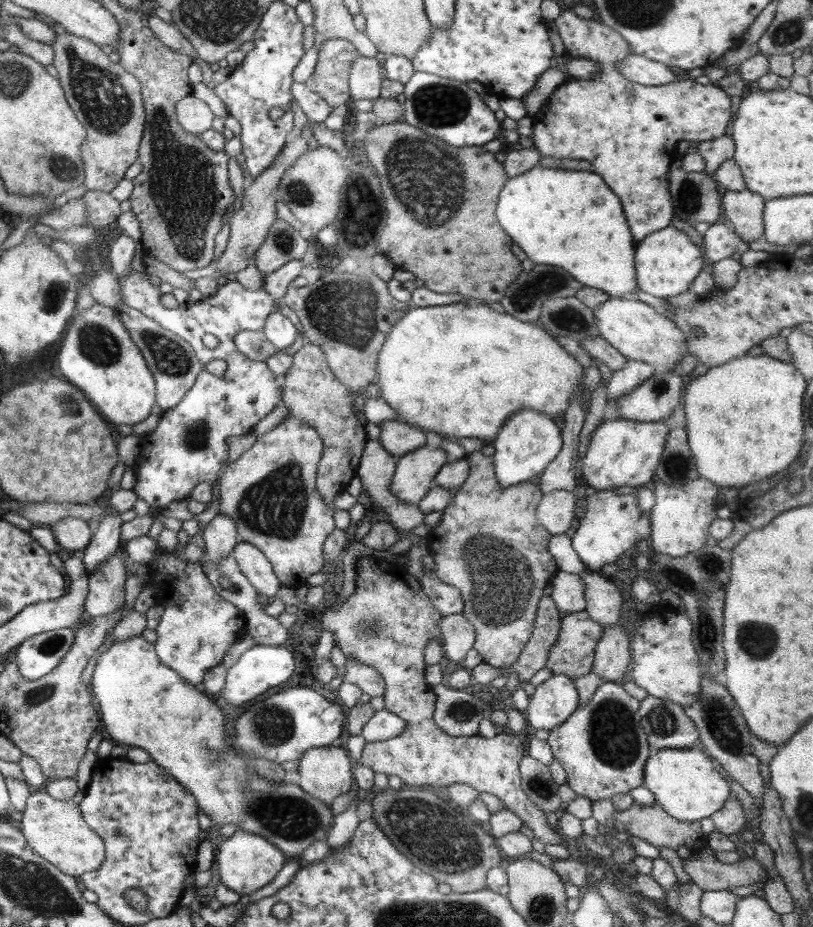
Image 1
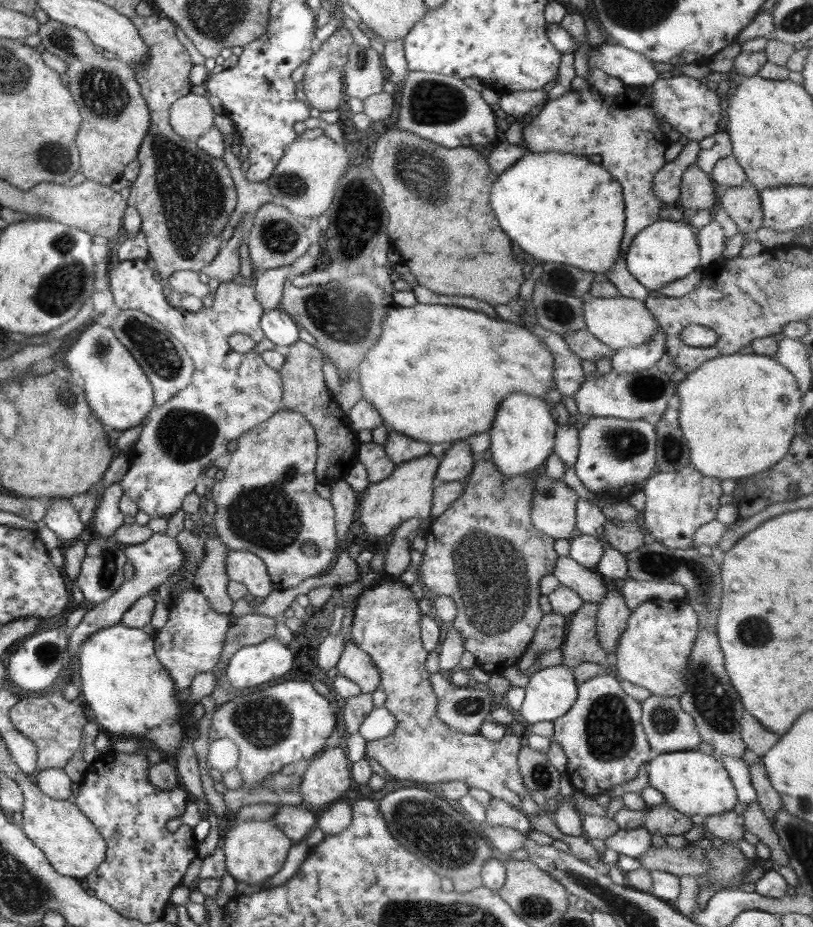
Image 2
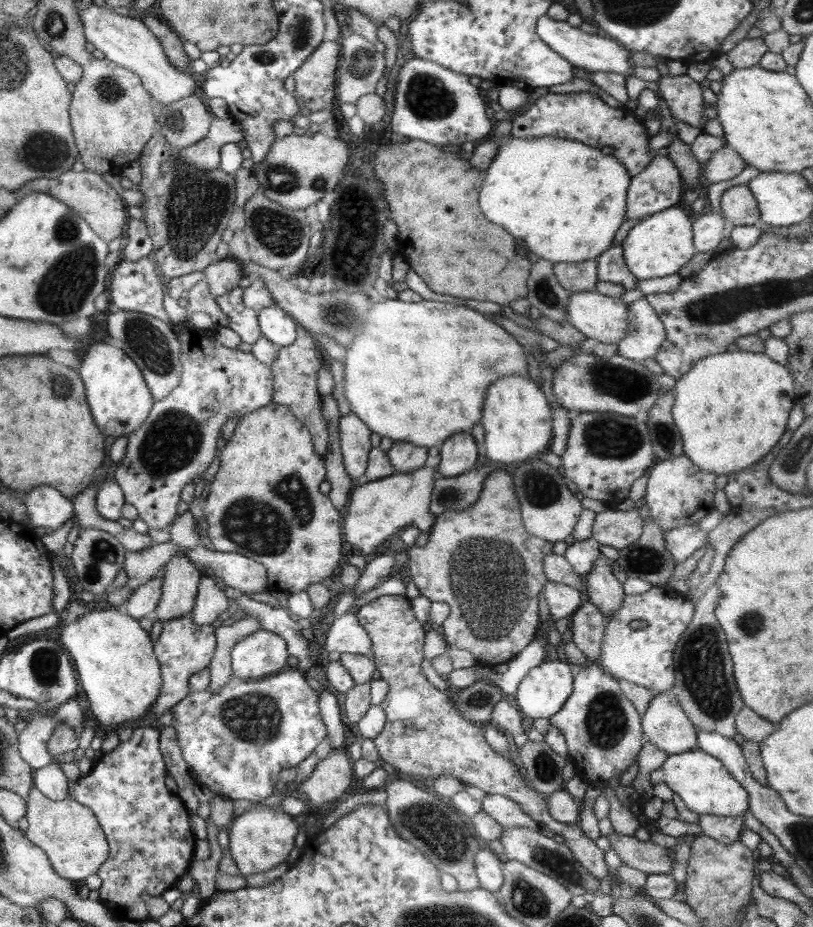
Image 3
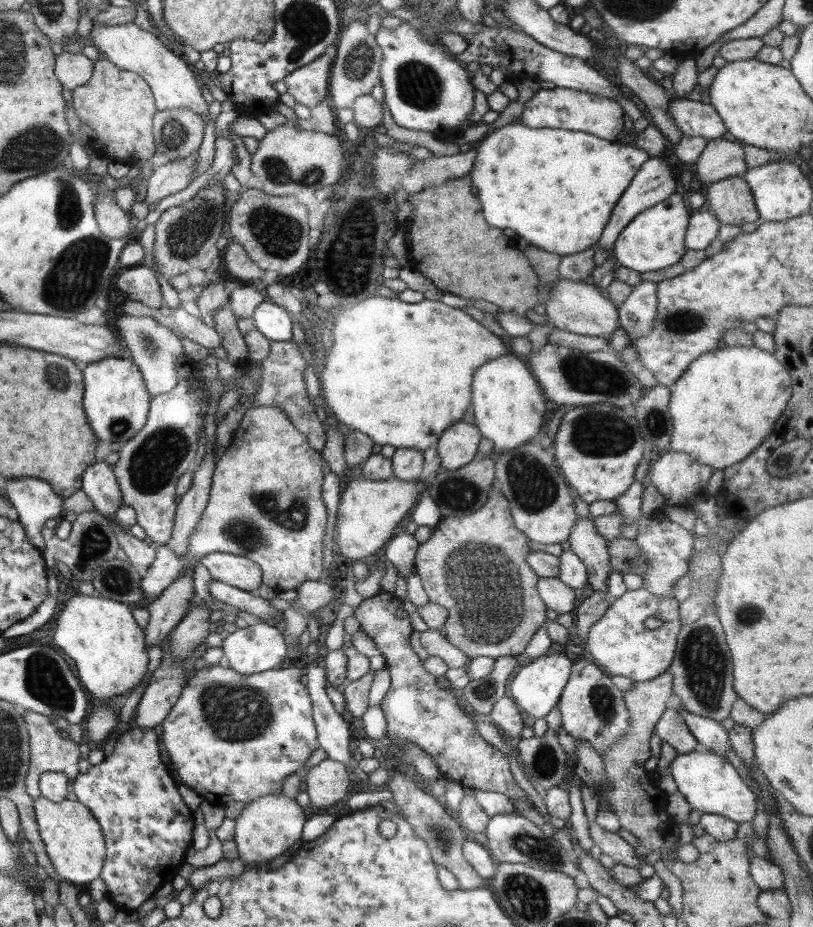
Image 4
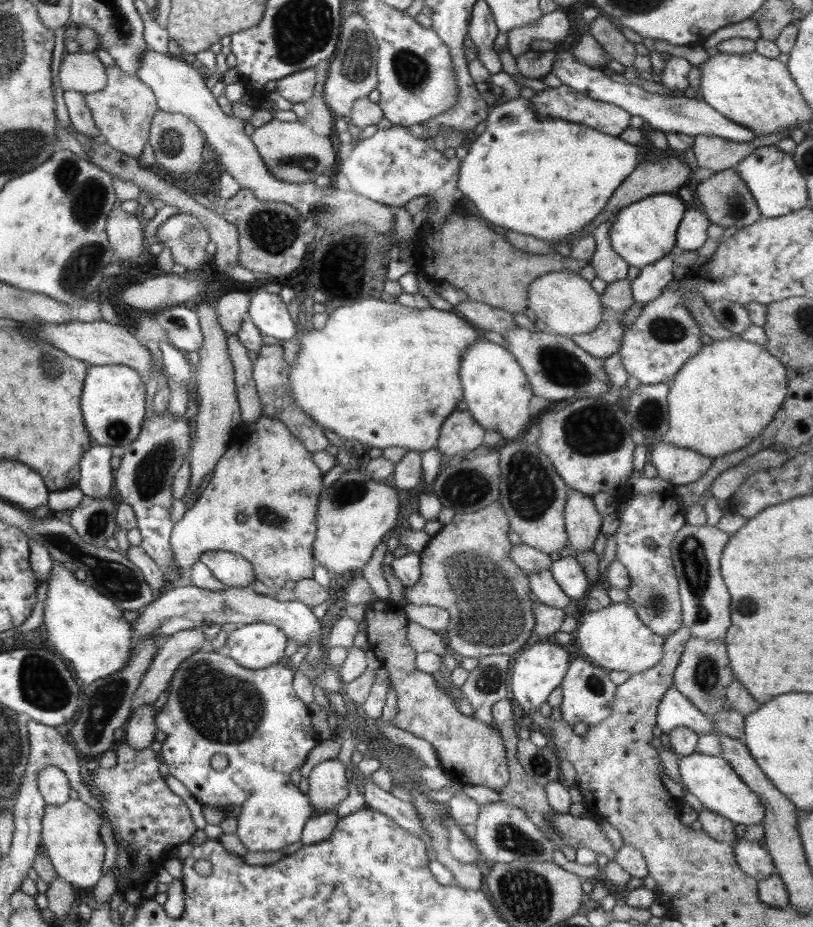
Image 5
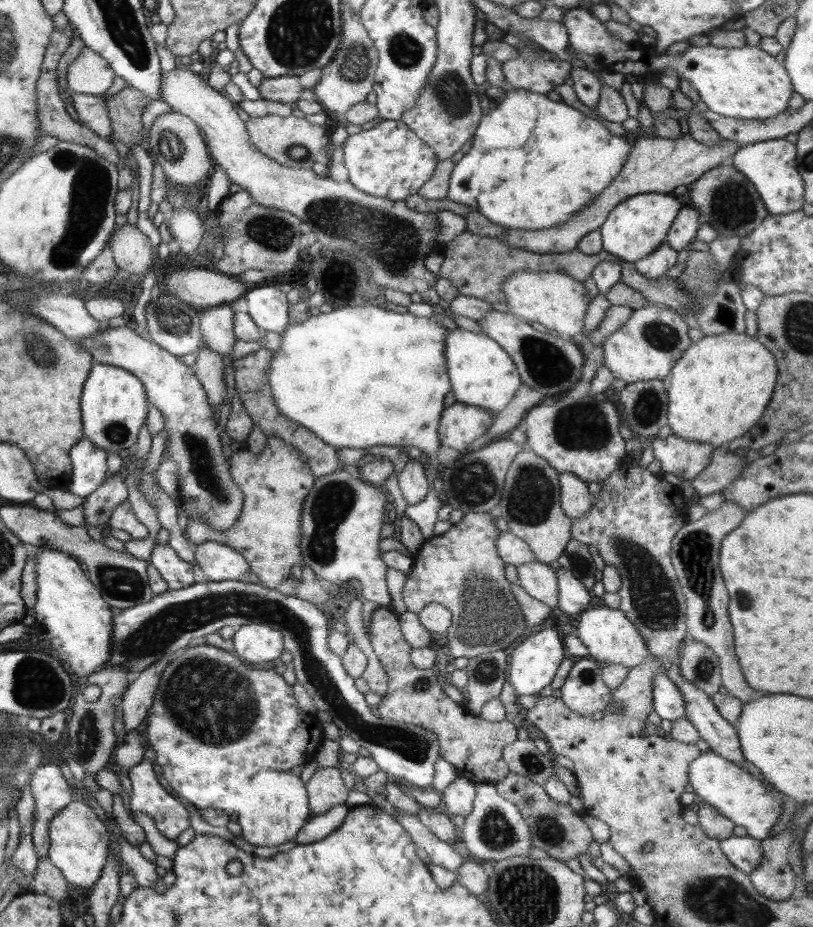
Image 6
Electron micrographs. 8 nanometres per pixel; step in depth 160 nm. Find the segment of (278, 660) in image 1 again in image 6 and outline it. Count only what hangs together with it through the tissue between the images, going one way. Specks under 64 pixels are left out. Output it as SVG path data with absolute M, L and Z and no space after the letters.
M258 622L237 628L237 632L230 637L236 656L248 662L270 662L284 650L282 634Z

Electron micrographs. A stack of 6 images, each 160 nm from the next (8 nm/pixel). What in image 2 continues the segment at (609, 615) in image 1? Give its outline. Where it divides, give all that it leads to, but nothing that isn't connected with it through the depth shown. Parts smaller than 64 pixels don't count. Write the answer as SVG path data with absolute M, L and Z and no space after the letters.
M569 556L558 558L554 564L552 579L557 584L578 593L583 603L590 602L597 605L602 603L602 599L607 595L606 588L609 587L607 580L599 573L583 568Z

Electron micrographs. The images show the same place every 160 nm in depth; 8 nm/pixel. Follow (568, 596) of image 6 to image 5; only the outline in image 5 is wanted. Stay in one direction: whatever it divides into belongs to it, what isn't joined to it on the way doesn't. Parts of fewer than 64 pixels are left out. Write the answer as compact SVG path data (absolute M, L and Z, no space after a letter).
M566 556L552 562L550 573L562 592L572 600L580 600L589 592L588 580L584 576L584 570L580 568L580 562L576 562L574 556Z

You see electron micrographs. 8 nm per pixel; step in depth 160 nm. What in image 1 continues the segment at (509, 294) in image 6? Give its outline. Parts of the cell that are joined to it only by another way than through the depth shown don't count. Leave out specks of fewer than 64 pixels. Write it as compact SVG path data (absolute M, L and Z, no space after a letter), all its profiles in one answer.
M611 298L600 304L593 313L601 338L630 360L641 360L656 370L671 372L682 357L689 354L682 331L676 323L640 300Z

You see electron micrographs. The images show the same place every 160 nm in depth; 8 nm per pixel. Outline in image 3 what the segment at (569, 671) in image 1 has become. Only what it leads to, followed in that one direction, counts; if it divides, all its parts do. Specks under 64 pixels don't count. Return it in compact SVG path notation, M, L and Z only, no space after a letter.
M584 600L575 615L575 645L591 663L597 663L601 657L605 622L606 617L588 600Z

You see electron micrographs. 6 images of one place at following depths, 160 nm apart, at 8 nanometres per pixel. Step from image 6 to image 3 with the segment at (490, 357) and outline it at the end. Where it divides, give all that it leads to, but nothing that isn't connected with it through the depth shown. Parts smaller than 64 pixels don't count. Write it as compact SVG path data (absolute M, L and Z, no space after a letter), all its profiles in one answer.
M503 376L486 389L481 423L485 430L485 455L494 464L519 464L530 458L546 457L553 439L552 408L538 384L528 376Z

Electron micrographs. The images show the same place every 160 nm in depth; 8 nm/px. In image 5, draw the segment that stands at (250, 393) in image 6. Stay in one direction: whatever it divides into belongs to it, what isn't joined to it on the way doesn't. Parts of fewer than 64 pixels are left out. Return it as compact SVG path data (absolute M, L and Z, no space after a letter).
M263 345L260 347L258 358L253 362L253 379L255 380L261 409L268 418L278 419L282 424L285 424L286 428L301 441L308 452L320 452L330 442L326 435L324 435L323 428L311 416L308 416L294 400L293 390L289 381L291 366L284 360L283 353L282 346Z

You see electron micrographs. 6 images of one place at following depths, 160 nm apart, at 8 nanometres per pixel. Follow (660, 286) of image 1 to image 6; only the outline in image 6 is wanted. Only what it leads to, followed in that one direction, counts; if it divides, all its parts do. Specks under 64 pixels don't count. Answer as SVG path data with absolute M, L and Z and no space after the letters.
M658 192L638 194L623 200L607 215L607 220L599 228L603 250L626 262L635 263L642 260L665 242L667 232L680 208L681 204L674 195Z

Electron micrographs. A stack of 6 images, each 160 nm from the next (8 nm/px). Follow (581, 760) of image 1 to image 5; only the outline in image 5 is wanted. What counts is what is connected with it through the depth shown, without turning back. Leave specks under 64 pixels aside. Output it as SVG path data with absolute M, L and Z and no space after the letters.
M577 658L569 663L566 677L560 688L562 688L563 701L561 712L563 721L570 726L576 722L586 722L588 726L596 726L602 720L609 718L613 709L617 686L608 676L609 669L593 665L587 658Z

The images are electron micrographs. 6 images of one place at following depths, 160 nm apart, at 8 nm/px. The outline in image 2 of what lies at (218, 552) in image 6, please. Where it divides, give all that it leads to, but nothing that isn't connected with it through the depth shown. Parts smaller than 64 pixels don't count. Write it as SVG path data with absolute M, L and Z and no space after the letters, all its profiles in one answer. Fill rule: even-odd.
M152 533L152 536L150 536L146 542L128 545L124 552L126 559L134 566L135 574L133 578L130 581L124 580L122 586L120 586L120 588L114 592L114 595L111 595L106 601L92 608L88 608L88 612L86 612L84 618L82 618L80 624L78 624L76 628L70 629L67 652L71 654L71 656L79 654L81 644L84 644L85 640L88 640L90 636L94 635L94 632L121 623L124 614L136 601L138 601L138 599L152 593L152 590L166 583L172 575L178 572L184 567L184 564L186 564L186 555L184 555L182 547L178 545L176 538L166 535L166 533ZM229 550L224 562L228 579L244 584L250 600L263 600L274 590L267 568L258 556L246 551Z

